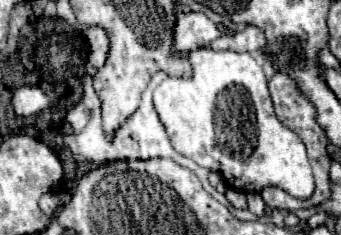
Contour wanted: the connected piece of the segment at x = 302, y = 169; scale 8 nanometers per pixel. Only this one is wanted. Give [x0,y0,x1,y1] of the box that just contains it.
[154,48,314,200]

